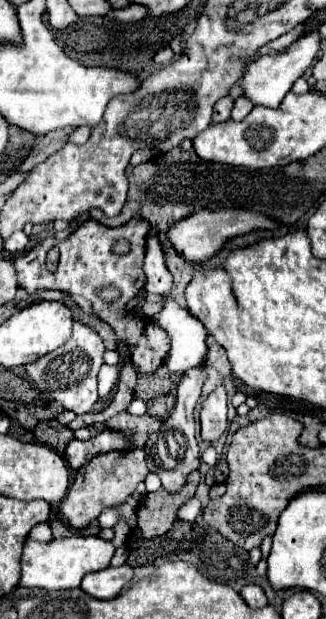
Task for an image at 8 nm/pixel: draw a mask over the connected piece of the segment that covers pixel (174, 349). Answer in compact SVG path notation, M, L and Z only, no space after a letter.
M162 297L162 311L152 315L150 319L166 331L166 335L170 337L170 349L168 349L168 355L166 355L166 367L172 371L172 373L186 373L190 369L200 369L206 365L206 357L208 357L208 345L206 345L206 339L208 339L208 329L202 325L202 321L198 317L194 317L192 313L188 313L188 309L182 309L172 297Z

